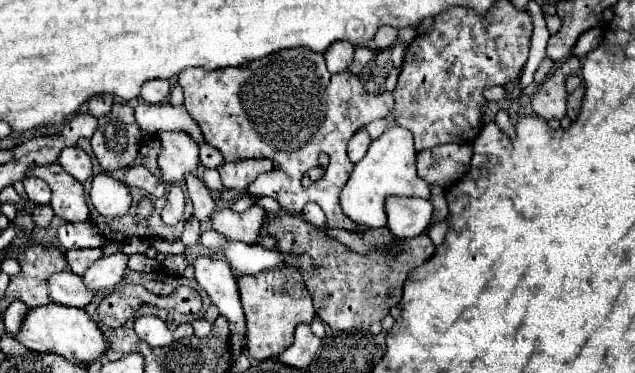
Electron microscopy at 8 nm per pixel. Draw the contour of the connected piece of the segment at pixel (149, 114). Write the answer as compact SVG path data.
M143 103L135 107L135 121L147 133L185 131L193 141L197 143L203 141L199 125L191 119L191 115L185 111L183 105L173 107L169 103L159 103L159 105Z

